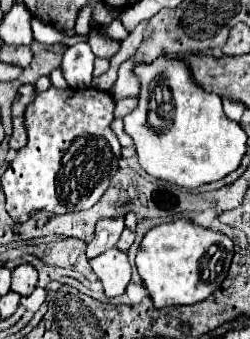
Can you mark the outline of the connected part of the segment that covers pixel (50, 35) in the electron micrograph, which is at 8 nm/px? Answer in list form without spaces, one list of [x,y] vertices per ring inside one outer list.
[[[34,17],[31,20],[31,27],[33,31],[33,38],[43,44],[51,45],[54,43],[62,43],[67,46],[72,46],[76,43],[87,41],[87,39],[89,39],[89,35],[63,35],[62,33],[56,31],[56,29],[48,23],[43,23],[43,21]]]

